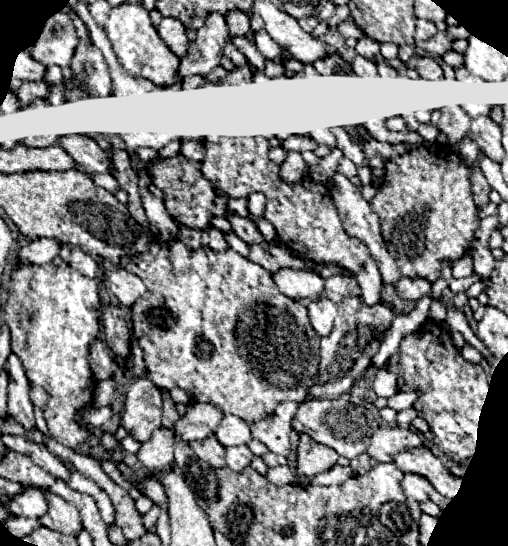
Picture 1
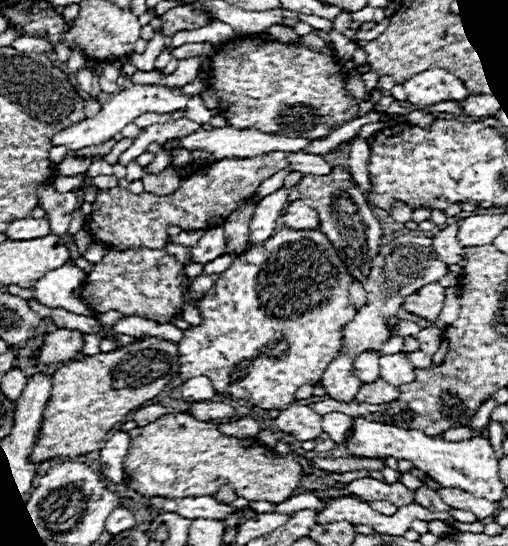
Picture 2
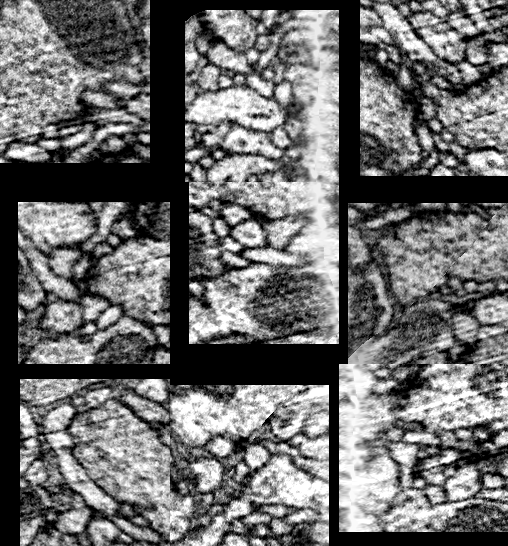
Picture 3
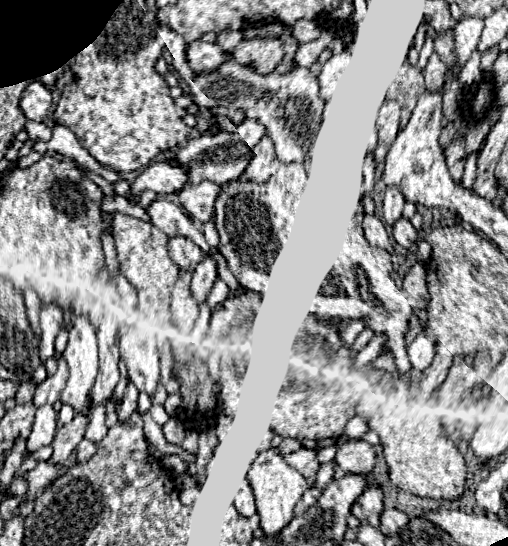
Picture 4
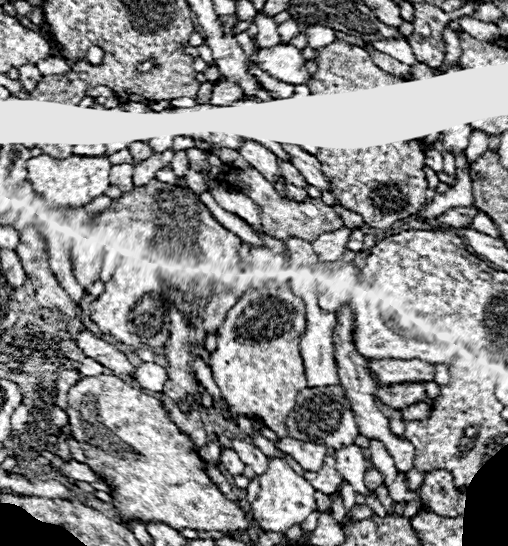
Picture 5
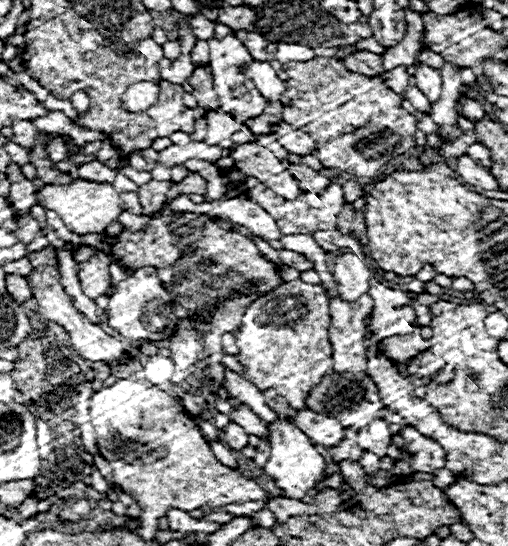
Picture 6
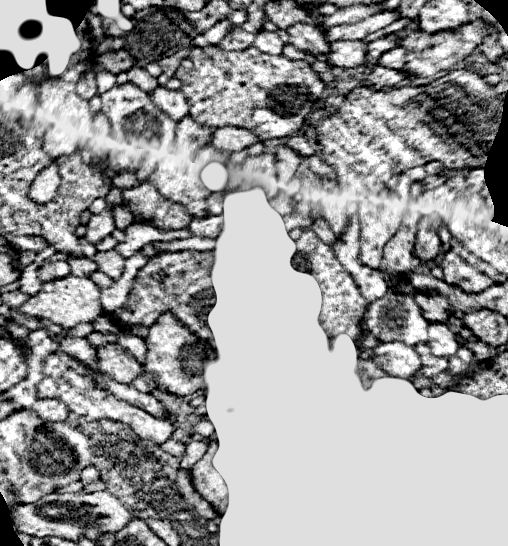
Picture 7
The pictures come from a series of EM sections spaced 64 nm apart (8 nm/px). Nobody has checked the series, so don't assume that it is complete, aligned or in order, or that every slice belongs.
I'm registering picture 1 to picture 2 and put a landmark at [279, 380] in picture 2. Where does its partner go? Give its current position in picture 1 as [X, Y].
[176, 362]

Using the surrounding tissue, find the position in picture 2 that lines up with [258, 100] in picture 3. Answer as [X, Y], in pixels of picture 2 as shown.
[164, 85]

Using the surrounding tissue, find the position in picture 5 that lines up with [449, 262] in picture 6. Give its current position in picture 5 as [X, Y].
[450, 326]

